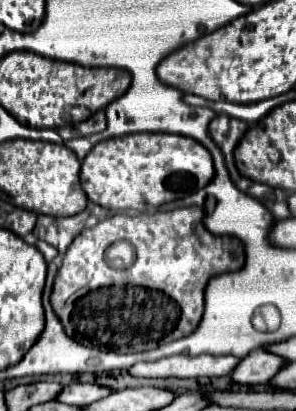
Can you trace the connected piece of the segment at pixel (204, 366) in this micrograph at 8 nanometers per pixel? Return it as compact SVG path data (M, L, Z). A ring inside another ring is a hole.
M174 355L154 363L136 363L130 373L134 377L222 377L230 375L240 363L234 355Z

